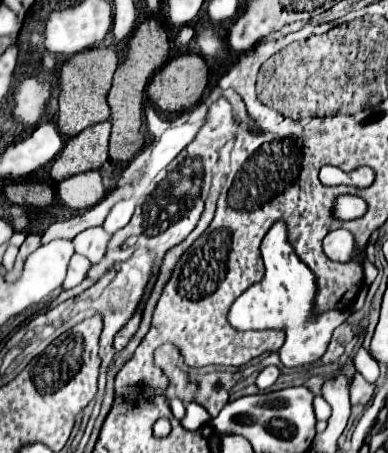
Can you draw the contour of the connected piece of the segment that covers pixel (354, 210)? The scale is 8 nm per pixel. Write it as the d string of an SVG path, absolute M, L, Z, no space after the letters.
M342 194L336 198L334 202L334 208L332 208L332 214L334 218L338 220L354 220L354 218L360 218L366 214L366 202L356 198L352 202L352 196L350 194Z

